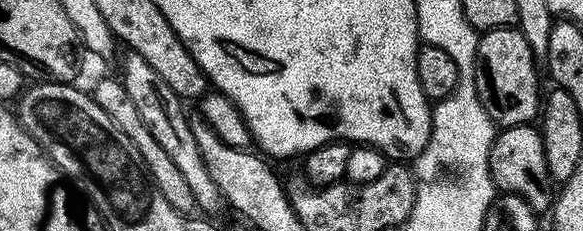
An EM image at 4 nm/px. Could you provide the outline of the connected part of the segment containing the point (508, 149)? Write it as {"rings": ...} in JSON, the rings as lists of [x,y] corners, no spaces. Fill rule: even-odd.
{"rings":[[[535,124],[501,128],[492,140],[488,156],[488,170],[492,176],[493,186],[501,194],[520,196],[535,214],[543,215],[547,209],[549,212],[553,208],[554,182],[546,163],[544,135]]]}

